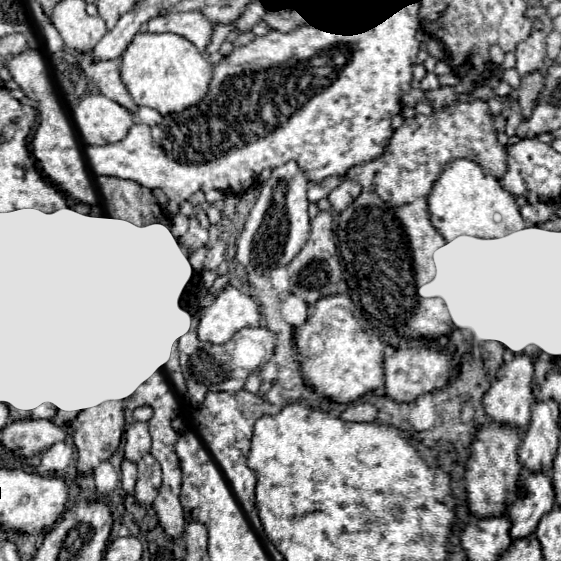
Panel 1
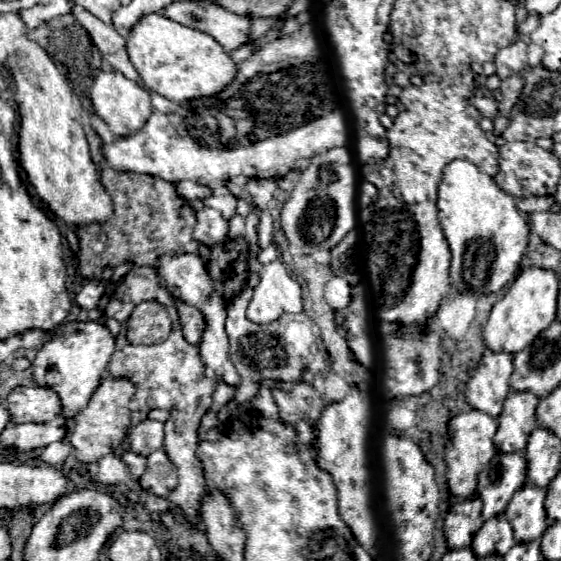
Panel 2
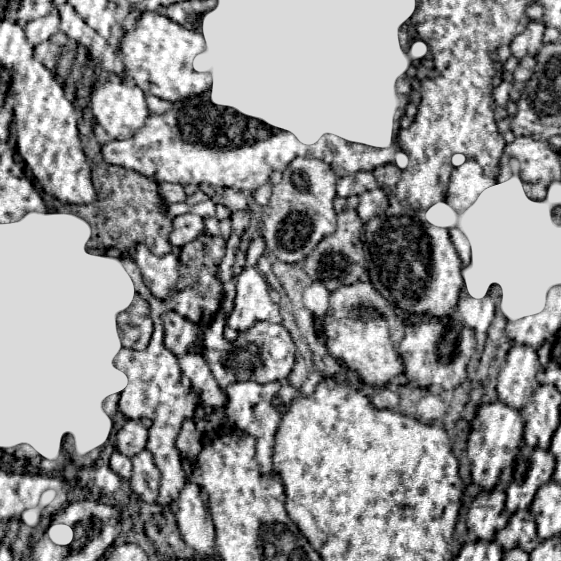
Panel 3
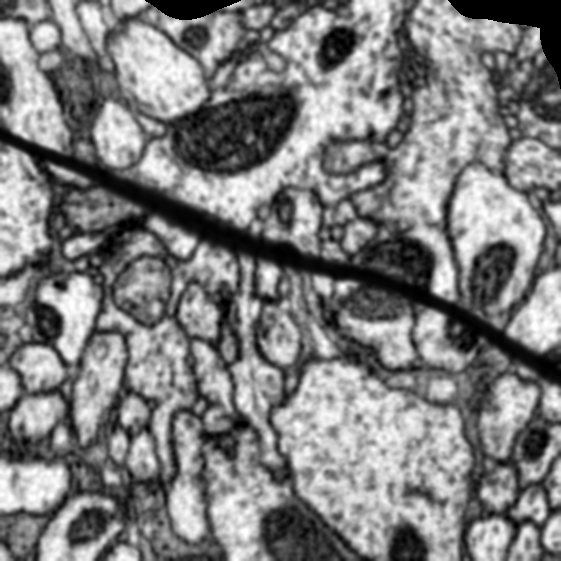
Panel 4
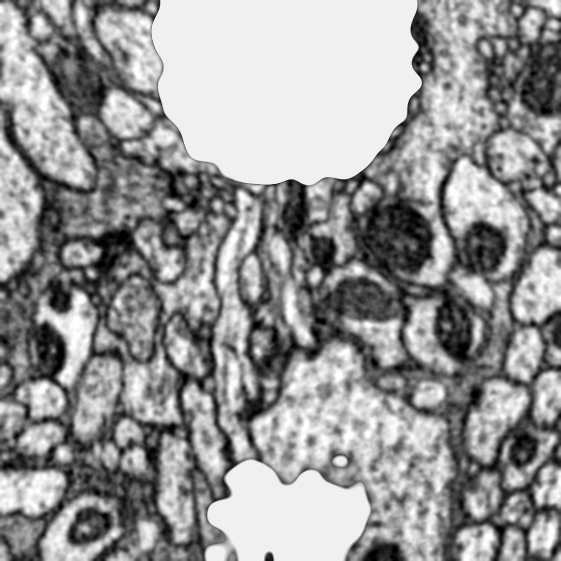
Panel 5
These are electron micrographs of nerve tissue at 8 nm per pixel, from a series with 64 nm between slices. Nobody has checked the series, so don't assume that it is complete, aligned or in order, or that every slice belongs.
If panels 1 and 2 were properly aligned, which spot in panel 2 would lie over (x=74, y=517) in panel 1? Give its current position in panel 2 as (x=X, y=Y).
(x=67, y=510)

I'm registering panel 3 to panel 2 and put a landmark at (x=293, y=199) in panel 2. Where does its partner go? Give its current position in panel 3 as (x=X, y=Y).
(x=269, y=210)

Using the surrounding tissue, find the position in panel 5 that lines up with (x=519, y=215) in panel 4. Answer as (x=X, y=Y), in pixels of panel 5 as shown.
(x=503, y=207)

